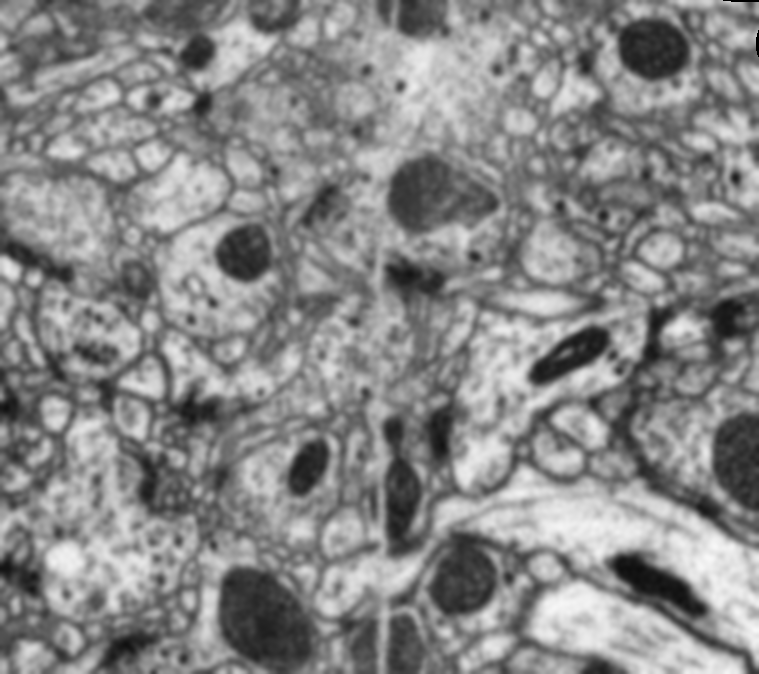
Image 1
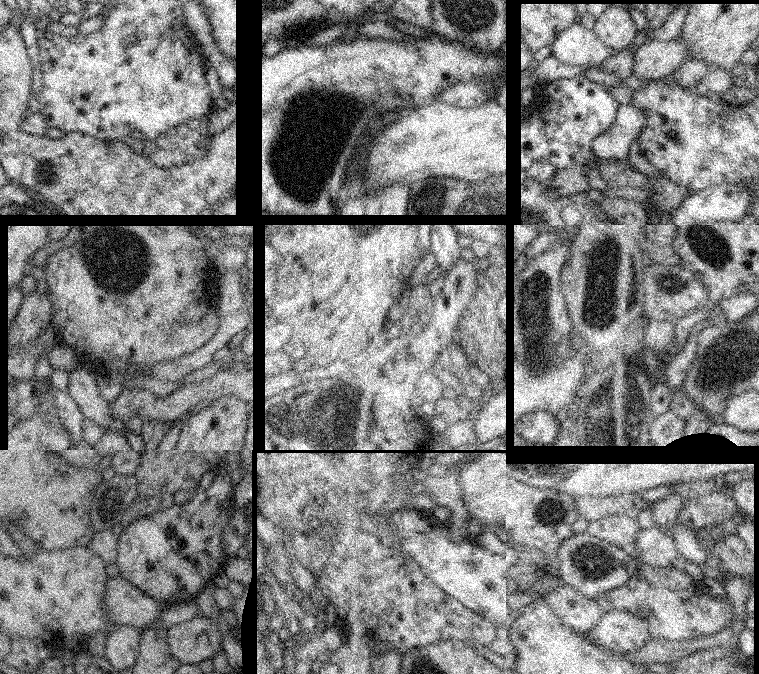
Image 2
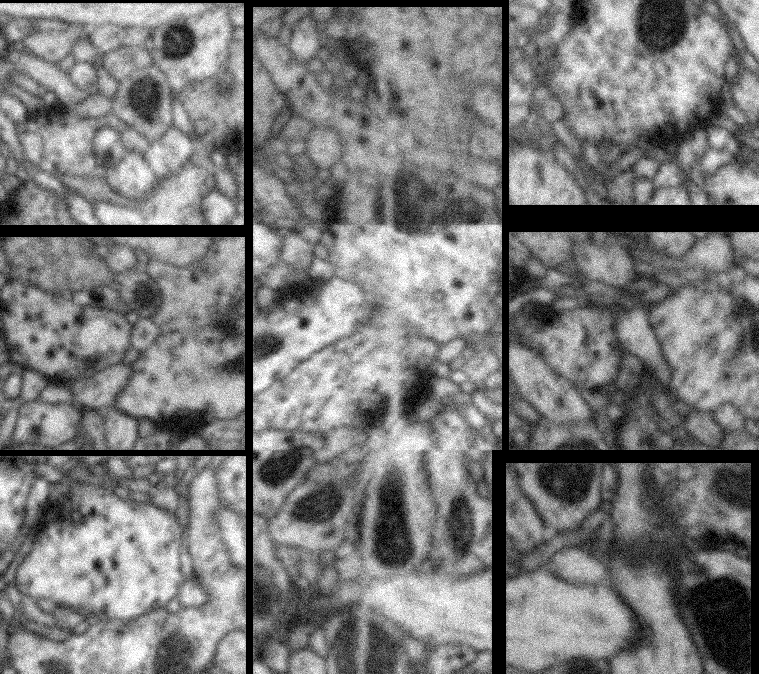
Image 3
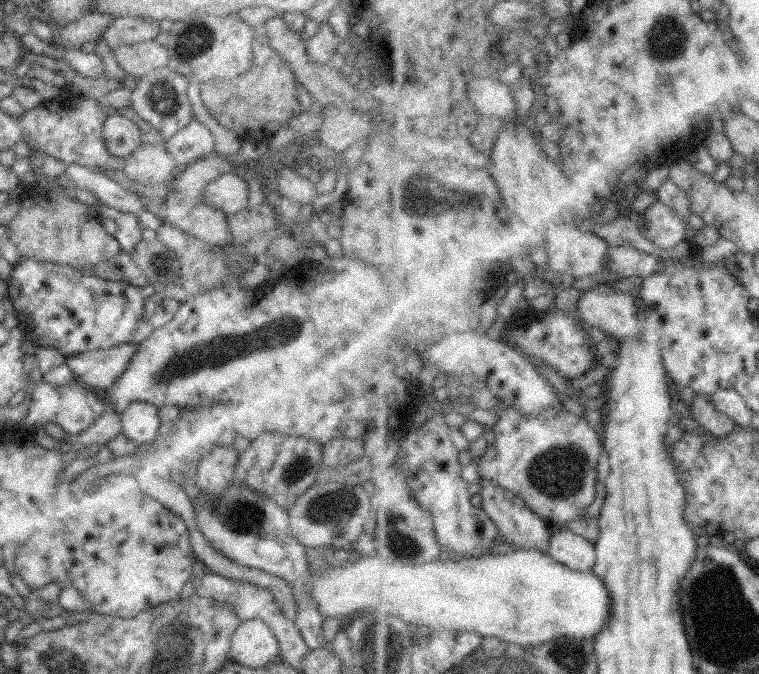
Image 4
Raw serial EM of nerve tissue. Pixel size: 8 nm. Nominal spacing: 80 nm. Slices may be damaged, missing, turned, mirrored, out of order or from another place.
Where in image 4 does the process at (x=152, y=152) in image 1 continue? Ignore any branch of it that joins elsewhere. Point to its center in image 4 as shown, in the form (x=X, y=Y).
(x=194, y=141)

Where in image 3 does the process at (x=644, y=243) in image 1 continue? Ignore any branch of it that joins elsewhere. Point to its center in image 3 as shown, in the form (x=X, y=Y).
(x=672, y=236)

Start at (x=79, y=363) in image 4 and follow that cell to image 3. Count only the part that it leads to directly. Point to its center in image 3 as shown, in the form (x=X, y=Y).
(x=96, y=393)

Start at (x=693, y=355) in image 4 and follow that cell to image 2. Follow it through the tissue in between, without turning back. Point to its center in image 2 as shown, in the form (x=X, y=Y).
(x=566, y=114)

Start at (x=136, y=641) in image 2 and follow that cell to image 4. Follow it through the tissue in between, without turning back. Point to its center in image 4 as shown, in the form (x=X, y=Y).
(x=139, y=422)

